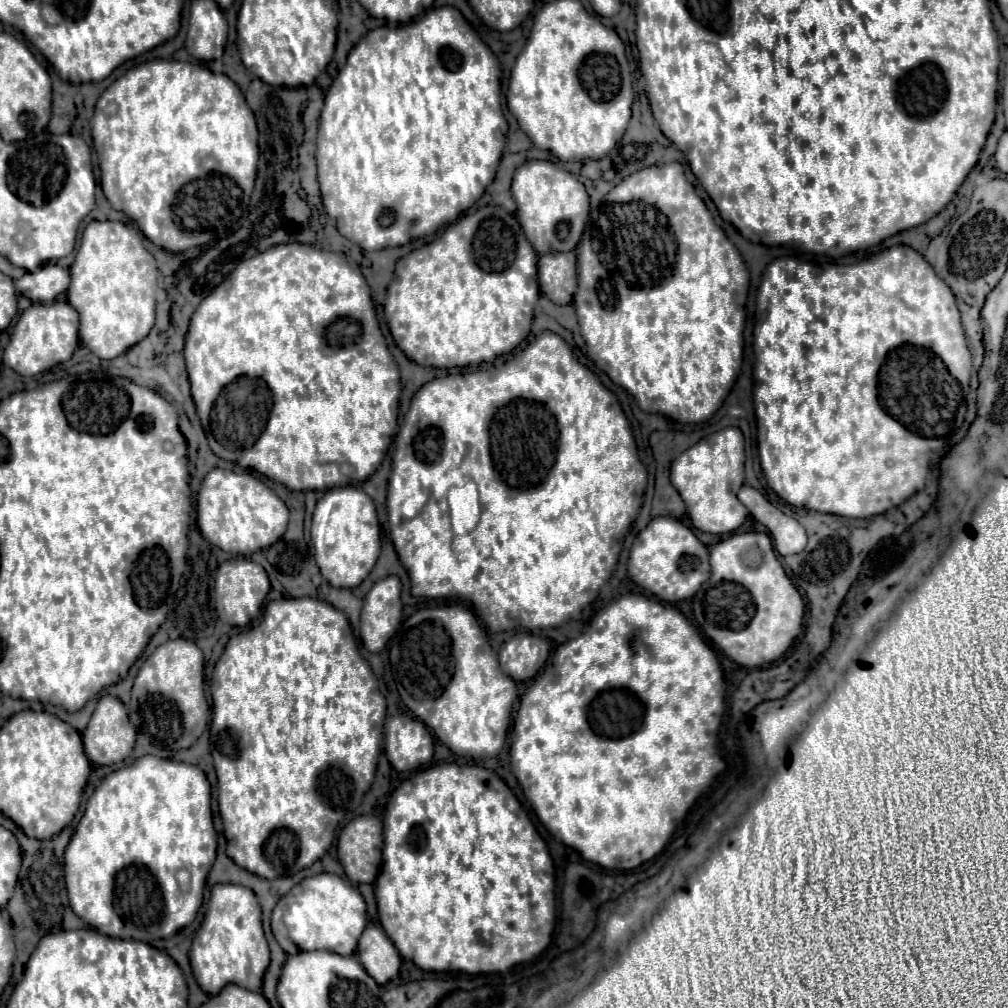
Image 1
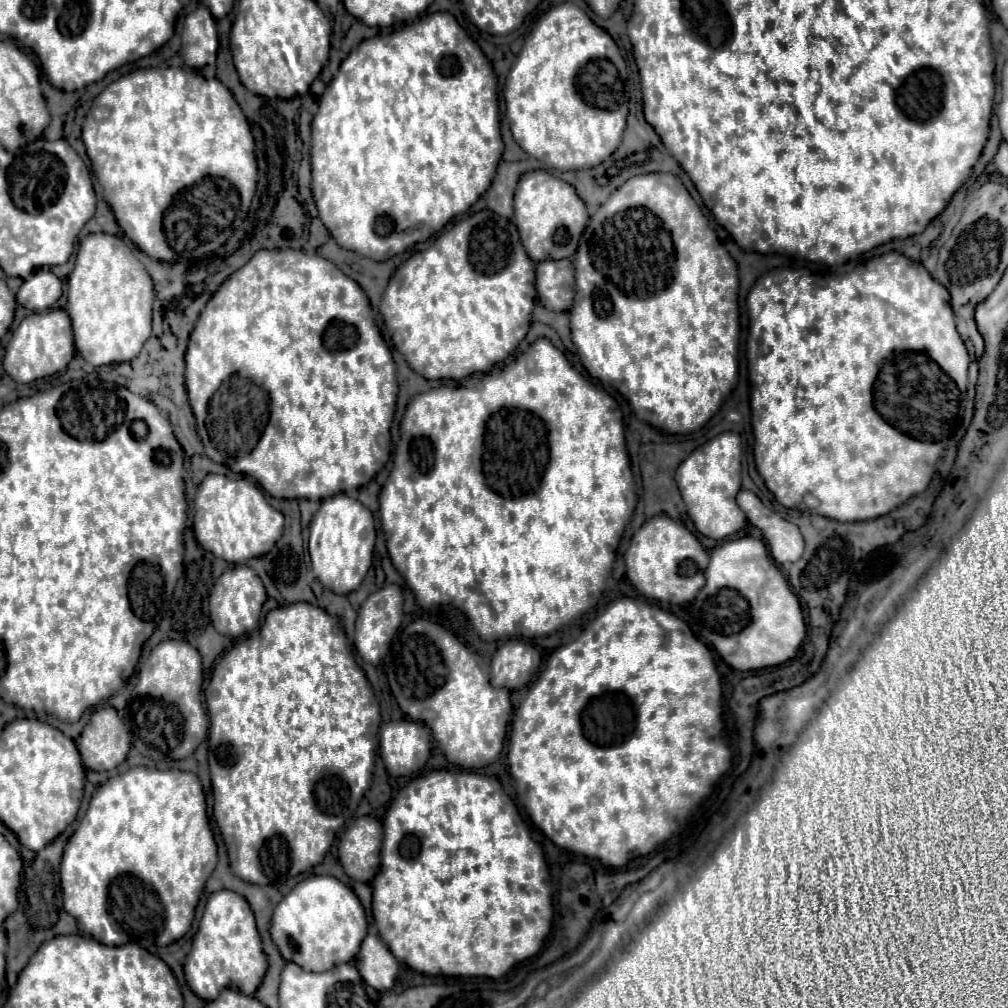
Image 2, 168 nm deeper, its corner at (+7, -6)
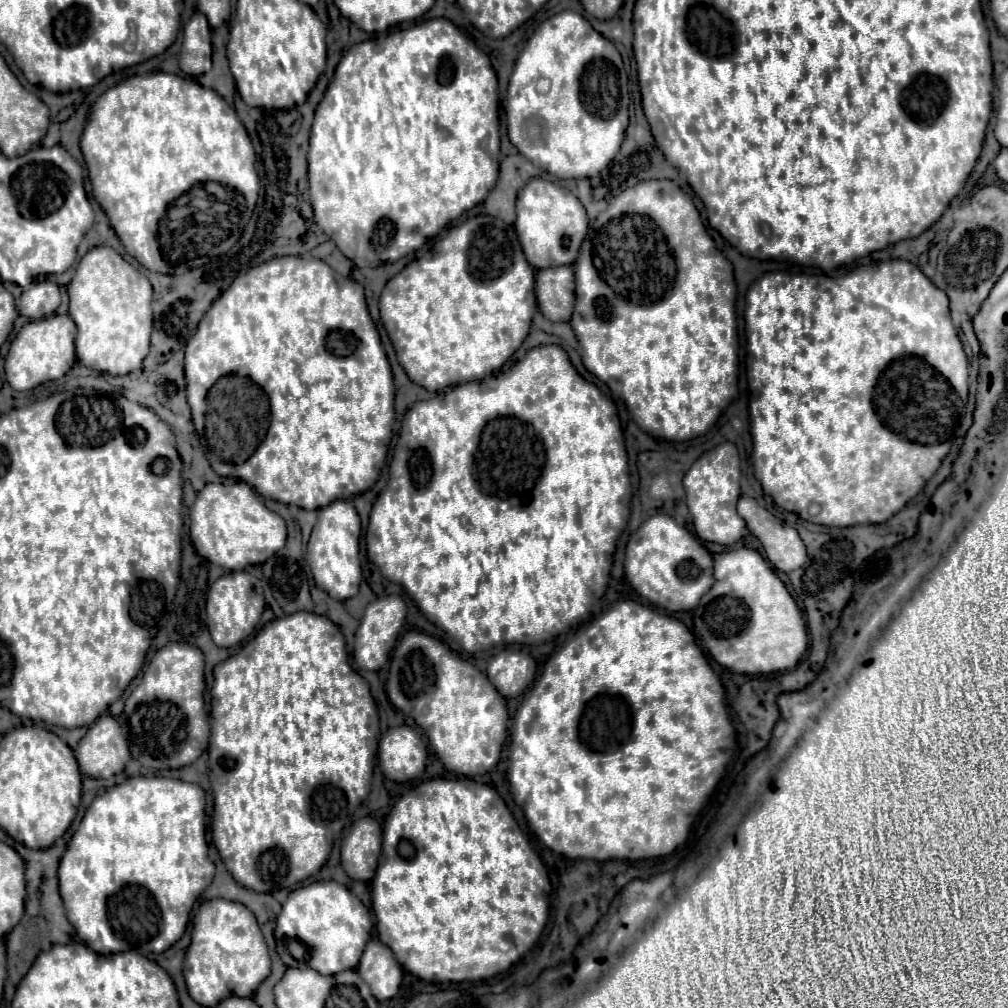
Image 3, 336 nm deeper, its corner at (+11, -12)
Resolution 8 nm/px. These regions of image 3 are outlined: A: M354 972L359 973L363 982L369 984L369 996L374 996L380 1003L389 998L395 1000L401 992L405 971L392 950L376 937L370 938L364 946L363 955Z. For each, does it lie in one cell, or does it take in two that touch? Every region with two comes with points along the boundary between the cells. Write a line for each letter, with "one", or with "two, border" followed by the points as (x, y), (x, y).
A: one

